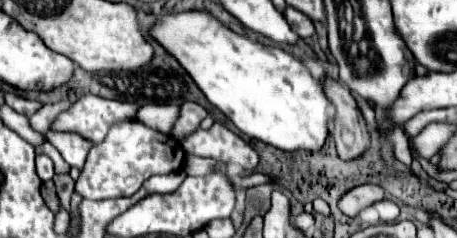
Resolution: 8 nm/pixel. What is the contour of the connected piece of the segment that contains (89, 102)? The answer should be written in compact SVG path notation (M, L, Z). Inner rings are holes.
M94 94L80 96L68 110L60 112L52 122L54 132L76 132L90 142L104 140L108 126L114 120L134 118L138 106L122 104L118 100L98 98Z

